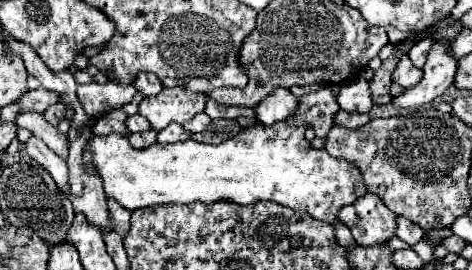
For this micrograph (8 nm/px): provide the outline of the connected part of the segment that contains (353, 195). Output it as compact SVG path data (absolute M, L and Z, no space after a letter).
M320 87L314 93L296 97L296 101L296 111L284 121L268 127L256 123L220 145L190 139L184 143L154 143L146 149L134 149L128 137L120 133L92 135L84 147L84 163L94 163L106 197L118 201L128 211L160 203L214 203L226 199L238 205L250 205L252 201L270 199L284 207L306 211L318 221L336 223L340 209L352 205L366 193L364 177L354 163L330 157L324 147L314 149L304 139L306 127L320 133L332 127L334 115L340 111L332 87Z

